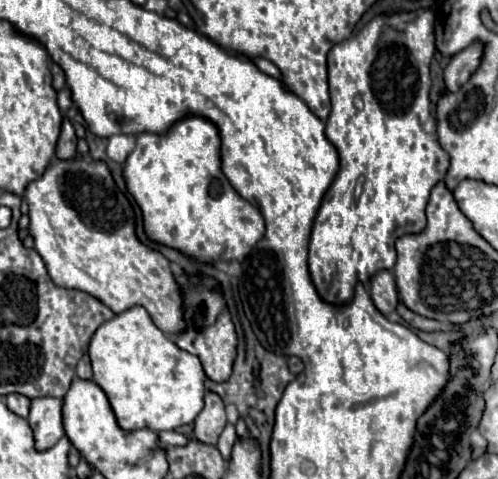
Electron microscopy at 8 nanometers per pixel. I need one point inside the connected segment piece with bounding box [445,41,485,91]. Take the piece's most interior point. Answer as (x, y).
(463, 65)

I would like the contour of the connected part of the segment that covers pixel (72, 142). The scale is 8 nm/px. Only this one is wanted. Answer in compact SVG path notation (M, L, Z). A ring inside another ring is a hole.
M69 119L63 121L63 129L61 129L61 137L57 143L57 159L75 159L77 157L77 137L75 131L69 123Z

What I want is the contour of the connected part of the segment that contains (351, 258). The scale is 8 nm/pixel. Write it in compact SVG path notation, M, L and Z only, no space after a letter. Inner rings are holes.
M431 11L375 17L359 35L337 43L329 51L329 95L333 109L325 135L335 145L341 165L323 197L309 243L309 273L319 297L329 305L351 303L357 283L369 283L375 273L395 265L395 241L425 229L429 193L443 171L449 169L449 155L437 141L429 105L429 61L433 55L435 35ZM357 99L361 99L361 107L357 107Z

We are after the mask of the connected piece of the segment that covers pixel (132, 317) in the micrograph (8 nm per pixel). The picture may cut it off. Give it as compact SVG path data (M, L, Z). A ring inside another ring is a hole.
M131 307L99 325L99 329L93 333L89 341L89 357L93 367L93 381L105 391L111 409L117 417L117 423L125 431L175 429L193 423L193 419L203 409L205 373L201 361L195 355L179 349L161 329L157 329L157 325L151 321L149 313L143 307Z

